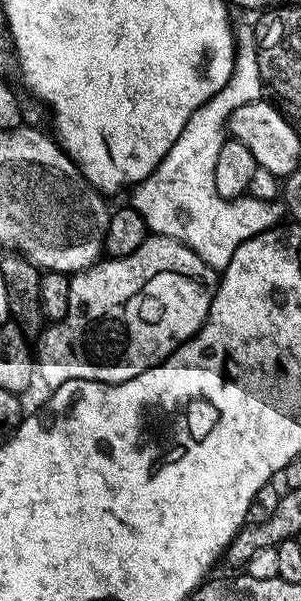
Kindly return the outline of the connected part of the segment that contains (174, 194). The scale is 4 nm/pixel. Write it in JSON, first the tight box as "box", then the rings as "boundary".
{"box":[130,25,285,270],"boundary":[[[234,25],[235,65],[229,82],[209,98],[185,122],[185,130],[173,142],[169,154],[143,179],[130,193],[130,207],[147,223],[148,229],[156,236],[168,236],[193,250],[213,270],[222,270],[229,266],[233,250],[241,242],[249,242],[262,232],[284,219],[285,209],[282,203],[273,200],[253,198],[249,194],[238,196],[236,200],[226,200],[217,194],[217,182],[213,182],[213,170],[217,167],[217,153],[221,150],[228,135],[227,123],[240,106],[249,106],[249,102],[264,99],[265,81],[259,69],[259,42],[255,38],[256,25]]]}

